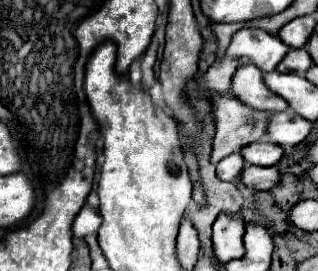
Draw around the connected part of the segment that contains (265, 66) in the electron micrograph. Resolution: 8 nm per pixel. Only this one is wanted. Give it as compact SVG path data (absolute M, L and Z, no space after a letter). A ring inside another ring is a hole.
M240 29L232 37L226 55L234 59L248 59L260 71L268 73L276 69L288 51L290 47L284 45L276 35L268 35L262 29Z

